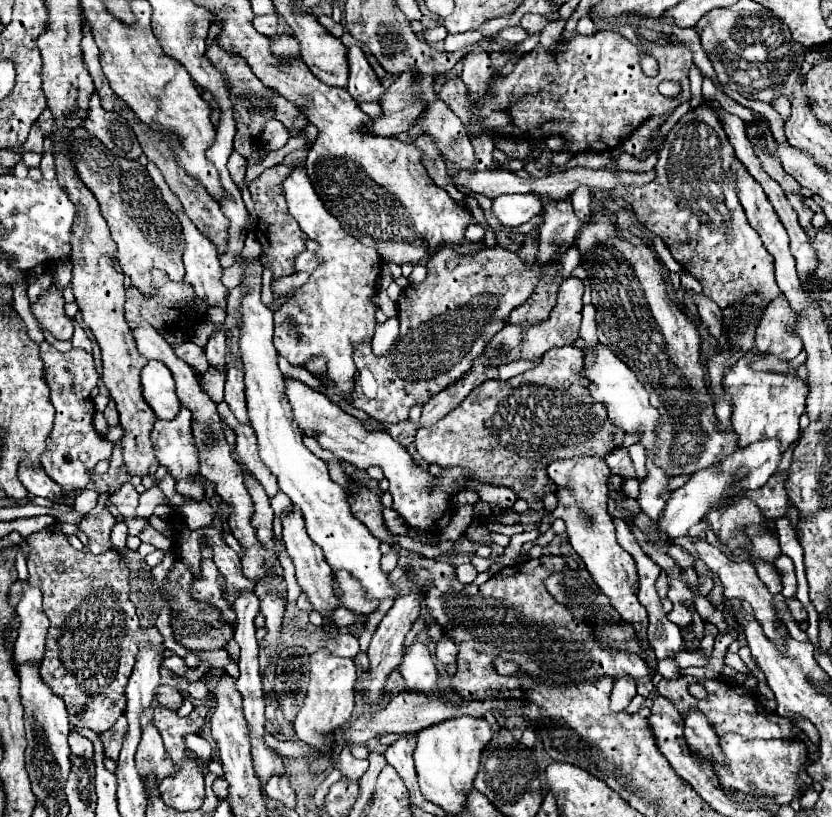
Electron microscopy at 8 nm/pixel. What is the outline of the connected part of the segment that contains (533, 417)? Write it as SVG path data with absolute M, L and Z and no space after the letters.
M552 348L550 354L546 352L544 360L536 368L518 374L506 382L488 380L480 384L446 418L438 420L430 428L420 428L416 432L416 450L430 464L436 462L442 468L462 466L466 470L472 470L478 482L512 488L518 498L524 498L530 504L532 510L544 510L544 496L558 490L554 482L550 482L550 476L546 472L546 466L550 466L550 462L558 458L574 458L574 454L594 454L596 458L606 458L610 452L622 446L622 430L608 422L606 408L594 402L586 384L580 380L582 366L582 352L578 348Z

